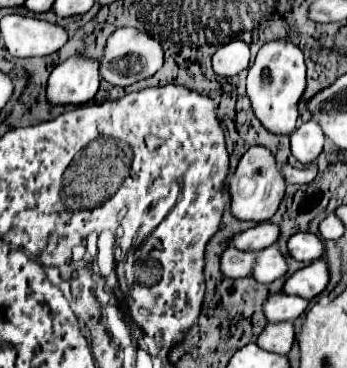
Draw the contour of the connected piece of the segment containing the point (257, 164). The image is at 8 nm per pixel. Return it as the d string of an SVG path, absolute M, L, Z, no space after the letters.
M250 147L242 155L230 179L230 211L236 219L242 219L242 221L256 221L256 223L268 221L280 205L284 197L284 189L286 189L286 183L274 161L274 155L268 149Z

